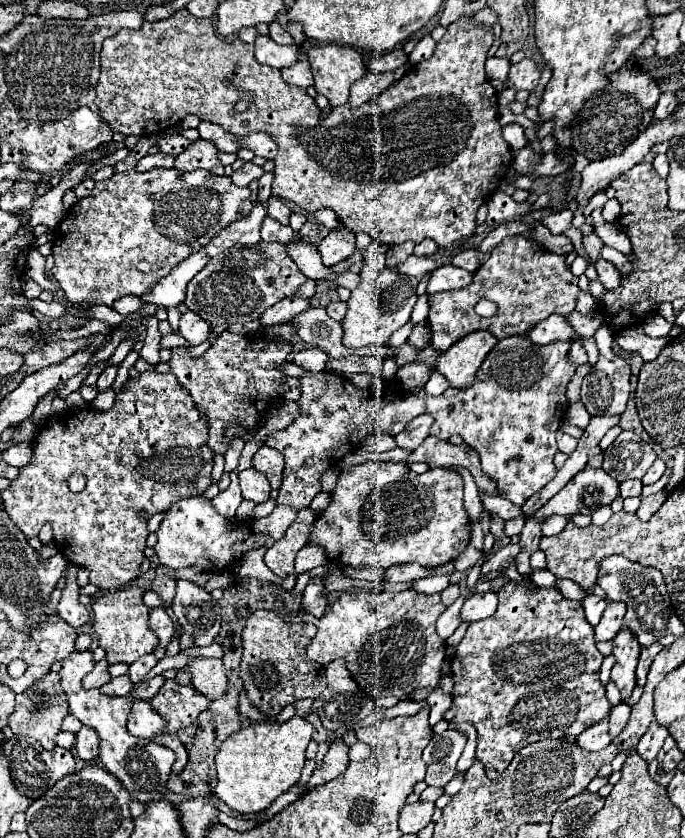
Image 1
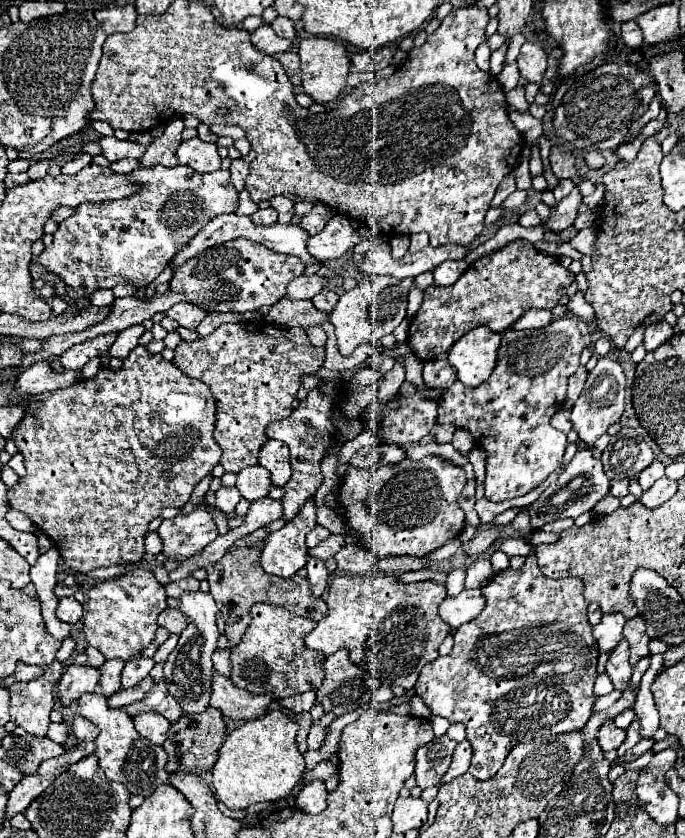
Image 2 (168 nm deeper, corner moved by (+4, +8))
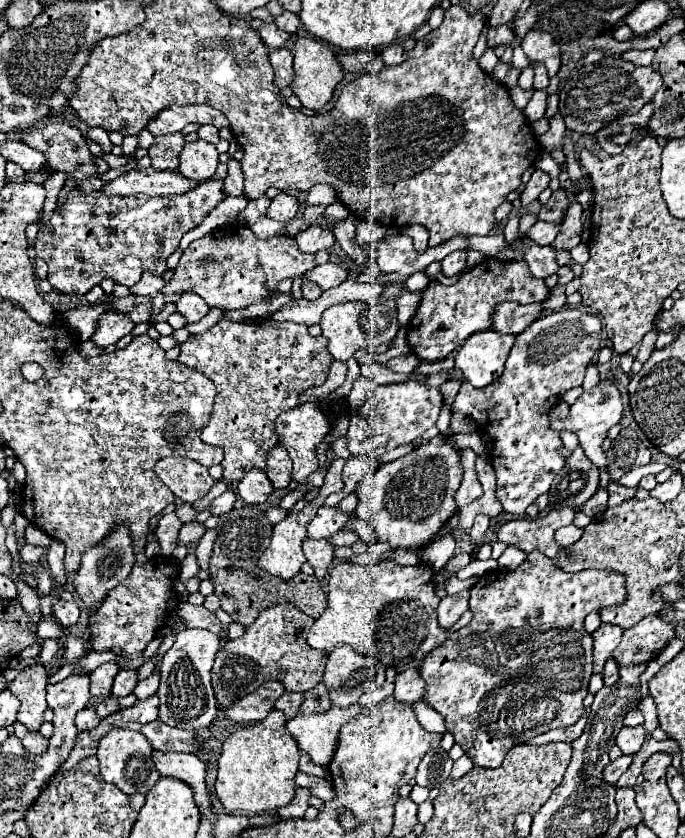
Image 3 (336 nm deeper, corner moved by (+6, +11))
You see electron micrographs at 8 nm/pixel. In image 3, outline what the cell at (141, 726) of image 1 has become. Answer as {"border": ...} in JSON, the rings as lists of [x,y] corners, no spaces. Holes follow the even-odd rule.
{"border":[[[160,720],[144,724],[140,732],[148,738],[148,742],[154,750],[188,752],[188,754],[198,754],[202,750],[202,742],[196,738],[194,732],[166,726]]]}

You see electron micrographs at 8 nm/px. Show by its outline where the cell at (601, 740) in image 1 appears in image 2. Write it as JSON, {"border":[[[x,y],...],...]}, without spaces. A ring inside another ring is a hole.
{"border":[[[610,717],[604,719],[604,723],[600,725],[598,735],[596,735],[596,739],[598,739],[598,743],[600,743],[600,747],[602,747],[604,751],[618,749],[618,745],[624,741],[624,737],[626,737],[626,731],[624,731],[624,729],[618,729],[618,727],[612,723]]]}

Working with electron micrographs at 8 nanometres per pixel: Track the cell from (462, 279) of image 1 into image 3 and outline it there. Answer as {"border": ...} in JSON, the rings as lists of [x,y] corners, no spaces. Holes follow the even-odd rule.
{"border":[[[456,250],[442,260],[442,274],[444,276],[456,276],[464,270],[464,266],[466,266],[466,252]]]}

